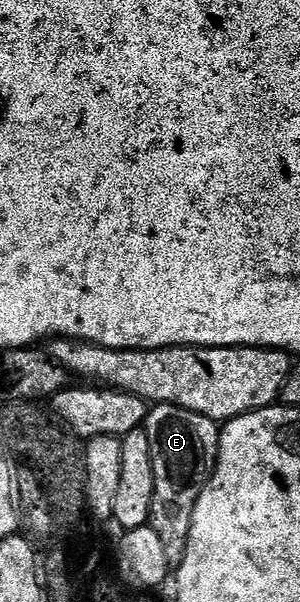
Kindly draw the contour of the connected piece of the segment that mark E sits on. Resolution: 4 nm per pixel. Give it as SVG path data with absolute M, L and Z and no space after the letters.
M158 404L146 415L144 434L150 443L152 468L154 469L154 495L152 496L152 508L150 509L148 524L164 543L164 552L168 556L168 560L171 564L177 564L182 561L182 557L186 554L186 545L192 528L192 516L196 504L200 500L208 480L214 474L214 469L218 467L220 426L213 418L204 416L200 412L192 412L188 408L180 408L179 406Z

